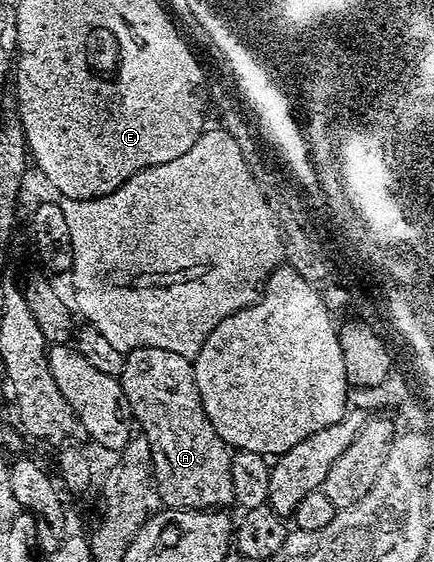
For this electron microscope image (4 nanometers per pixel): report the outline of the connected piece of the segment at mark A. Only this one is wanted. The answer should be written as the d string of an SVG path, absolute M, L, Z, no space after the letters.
M144 346L143 348L134 348L132 351L125 353L126 365L121 374L122 389L128 398L128 402L134 411L134 418L137 427L140 429L141 435L148 438L150 449L152 450L152 480L156 485L156 496L163 501L161 502L168 508L213 508L215 510L225 509L227 506L235 503L232 470L230 469L230 460L232 457L231 449L220 438L220 434L216 434L216 426L212 426L212 422L208 418L208 414L202 405L200 398L200 390L194 381L194 366L191 360L184 358L180 354L172 354L172 350L160 350L156 346Z

